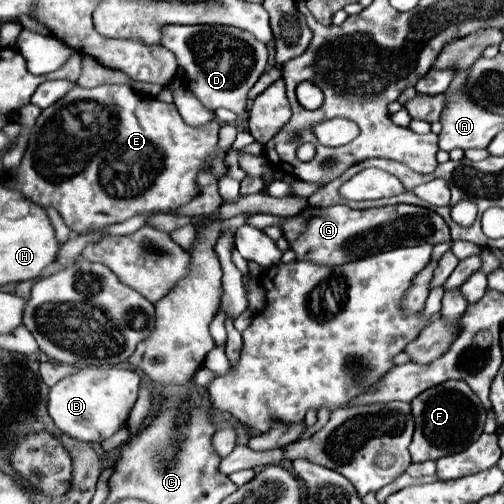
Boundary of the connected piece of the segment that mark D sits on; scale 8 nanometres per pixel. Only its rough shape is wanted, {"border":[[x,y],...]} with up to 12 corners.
{"border":[[232,26],[162,28],[208,110],[246,110],[268,50]]}

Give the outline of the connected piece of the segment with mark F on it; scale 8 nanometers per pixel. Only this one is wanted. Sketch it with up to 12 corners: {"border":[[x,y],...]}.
{"border":[[446,380],[412,400],[414,462],[478,440],[486,410]]}

